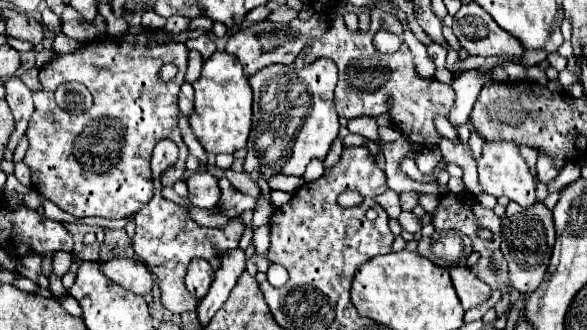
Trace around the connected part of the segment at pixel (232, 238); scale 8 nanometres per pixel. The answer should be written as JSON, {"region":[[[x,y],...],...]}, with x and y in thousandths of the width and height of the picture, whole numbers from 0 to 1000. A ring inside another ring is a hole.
{"region":[[[274,424],[264,455],[261,455],[261,479],[257,479],[257,515],[261,515],[261,558],[264,558],[264,594],[230,648],[230,673],[233,673],[233,697],[230,697],[230,715],[227,715],[227,758],[237,770],[237,782],[257,812],[257,824],[267,836],[267,867],[274,873],[274,921],[291,939],[295,952],[315,952],[315,945],[332,945],[332,933],[339,927],[339,909],[332,909],[332,897],[325,897],[325,885],[319,885],[315,873],[315,824],[312,824],[312,803],[322,803],[329,782],[346,782],[356,791],[363,779],[371,779],[380,770],[373,770],[370,758],[394,758],[394,752],[404,752],[407,745],[407,727],[411,727],[411,709],[417,697],[417,679],[407,667],[397,667],[394,679],[387,679],[383,691],[349,691],[349,685],[339,685],[319,636],[312,636],[308,624],[288,612],[278,600],[278,564],[274,564],[274,527],[288,509],[298,503],[298,485],[305,479],[305,448],[295,424]]]}

